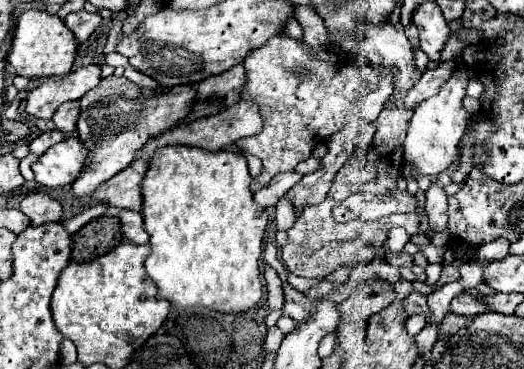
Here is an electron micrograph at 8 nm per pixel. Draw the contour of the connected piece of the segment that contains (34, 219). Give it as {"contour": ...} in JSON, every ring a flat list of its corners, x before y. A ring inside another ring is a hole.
{"contour":[[31,193,21,201,21,211,31,219,31,225,61,221,61,203,45,193]]}

